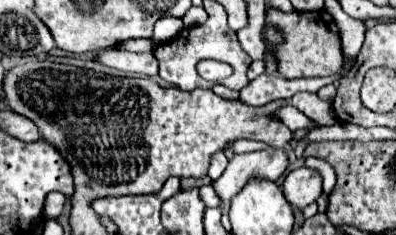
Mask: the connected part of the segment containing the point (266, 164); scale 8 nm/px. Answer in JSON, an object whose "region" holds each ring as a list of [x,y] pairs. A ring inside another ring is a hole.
{"region":[[[268,147],[264,151],[254,151],[246,155],[236,155],[222,177],[214,181],[214,191],[220,197],[220,209],[226,215],[230,209],[230,201],[238,195],[238,189],[246,185],[250,179],[268,179],[276,181],[284,169],[288,167],[288,155],[284,149]]]}

